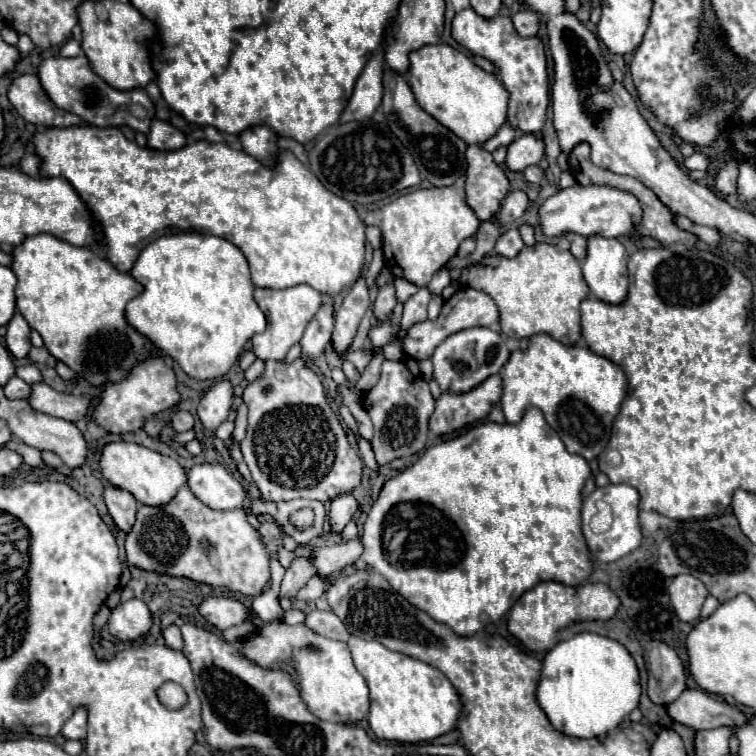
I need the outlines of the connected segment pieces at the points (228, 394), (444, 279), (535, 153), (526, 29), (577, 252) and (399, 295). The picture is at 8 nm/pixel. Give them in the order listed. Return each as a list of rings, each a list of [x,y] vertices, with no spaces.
[[[222,379],[208,389],[208,393],[202,397],[198,405],[198,419],[202,421],[202,427],[214,433],[218,425],[226,421],[230,407],[232,407],[232,385]]]
[[[444,267],[444,269],[440,269],[440,271],[432,277],[432,281],[428,283],[428,289],[430,289],[432,293],[438,295],[438,293],[448,285],[448,283],[450,283],[450,271]]]
[[[522,135],[508,145],[506,169],[508,171],[524,171],[528,165],[538,165],[544,157],[544,141],[538,135]]]
[[[524,9],[520,13],[516,13],[512,17],[514,21],[514,27],[516,31],[522,35],[522,37],[532,37],[538,33],[540,29],[540,23],[542,23],[542,15],[536,13],[536,11],[530,11],[530,9]]]
[[[570,233],[570,235],[566,235],[566,239],[570,241],[570,251],[572,251],[572,255],[576,257],[576,259],[586,259],[586,245],[588,245],[588,239],[586,237],[580,237],[580,235],[574,235],[574,233]]]
[[[396,279],[396,281],[394,281],[394,289],[396,289],[396,299],[398,299],[400,303],[406,303],[406,301],[418,291],[416,285],[412,285],[412,283],[404,281],[404,279]]]

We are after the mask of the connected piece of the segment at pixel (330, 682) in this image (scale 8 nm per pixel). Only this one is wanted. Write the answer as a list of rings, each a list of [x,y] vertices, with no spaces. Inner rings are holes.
[[[274,621],[268,627],[262,627],[252,639],[244,641],[242,653],[262,667],[276,667],[280,663],[294,663],[298,671],[298,691],[308,705],[308,709],[320,717],[322,721],[346,723],[354,725],[368,717],[368,685],[364,677],[356,671],[348,645],[342,641],[334,641],[310,631],[304,623],[296,627],[288,627],[282,621]],[[308,647],[316,647],[320,651],[312,651]]]

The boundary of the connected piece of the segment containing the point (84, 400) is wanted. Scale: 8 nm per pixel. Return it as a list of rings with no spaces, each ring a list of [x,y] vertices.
[[[34,383],[28,403],[36,411],[42,411],[46,415],[60,417],[60,419],[76,423],[90,413],[92,397],[88,397],[88,395],[66,395],[66,393],[54,391],[46,383]]]

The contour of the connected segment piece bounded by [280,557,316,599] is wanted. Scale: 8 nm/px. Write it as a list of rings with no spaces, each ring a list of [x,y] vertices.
[[[296,557],[288,569],[288,573],[282,579],[280,585],[280,597],[288,597],[294,599],[296,593],[300,591],[300,587],[306,585],[306,581],[316,573],[314,565],[310,563],[310,559],[306,557]]]

